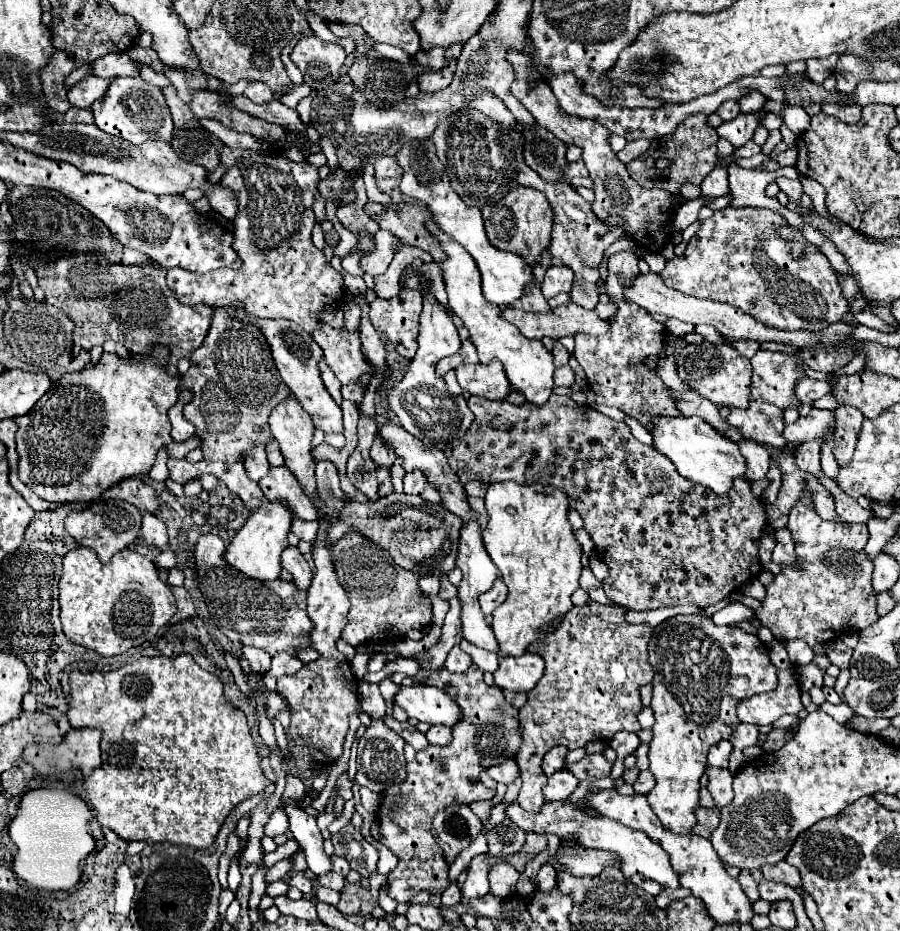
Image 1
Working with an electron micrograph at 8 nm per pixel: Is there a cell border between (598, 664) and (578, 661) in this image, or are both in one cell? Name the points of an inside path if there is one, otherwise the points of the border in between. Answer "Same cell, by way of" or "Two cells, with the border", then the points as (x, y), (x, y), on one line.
Same cell, by way of (589, 660)

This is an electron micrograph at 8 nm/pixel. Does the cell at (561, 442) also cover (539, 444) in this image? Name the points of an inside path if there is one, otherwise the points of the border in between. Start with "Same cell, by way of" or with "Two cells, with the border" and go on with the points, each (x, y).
Same cell, by way of (547, 446)

